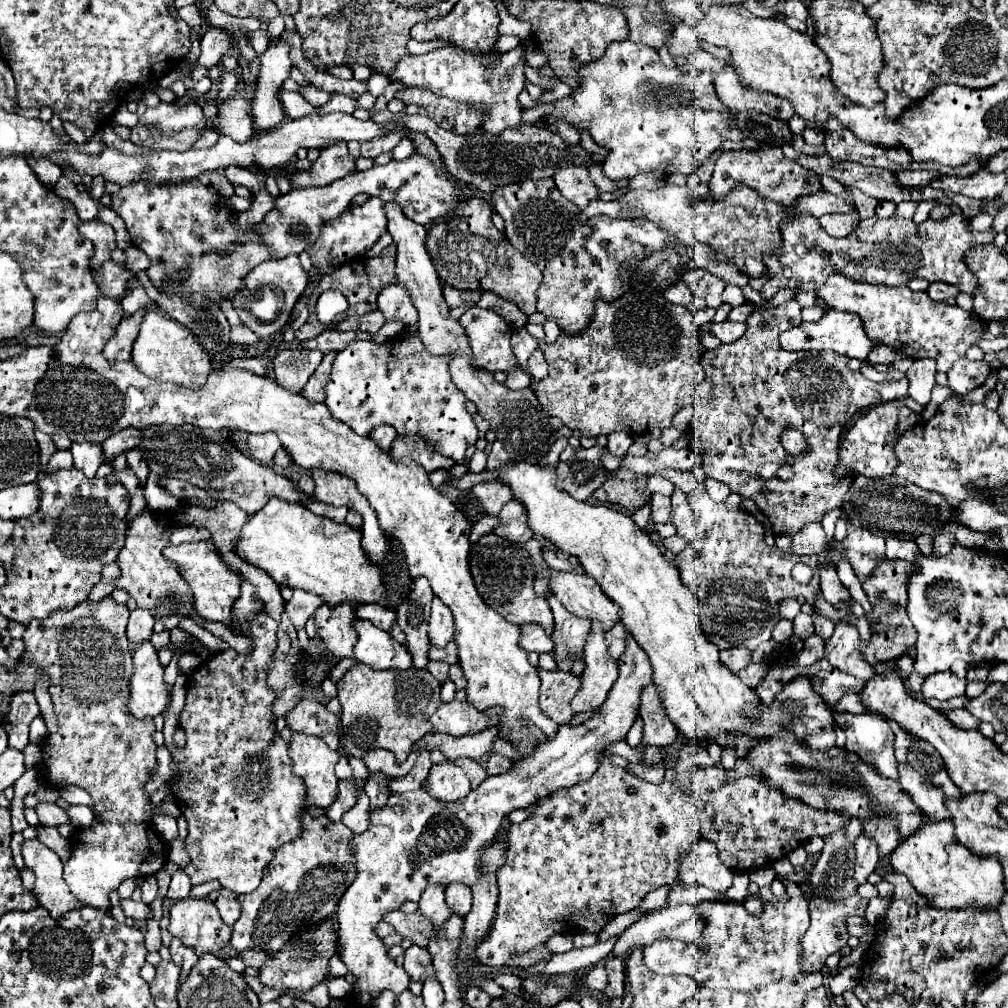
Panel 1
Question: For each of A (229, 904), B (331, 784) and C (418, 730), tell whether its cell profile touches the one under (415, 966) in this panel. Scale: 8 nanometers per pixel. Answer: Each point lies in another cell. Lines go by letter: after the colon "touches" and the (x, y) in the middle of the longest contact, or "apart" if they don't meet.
A: apart
B: apart
C: apart

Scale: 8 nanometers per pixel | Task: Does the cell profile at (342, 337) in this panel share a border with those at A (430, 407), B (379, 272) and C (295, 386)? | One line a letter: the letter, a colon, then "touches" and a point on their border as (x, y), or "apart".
A: touches (352, 342)
B: touches (317, 335)
C: touches (314, 349)

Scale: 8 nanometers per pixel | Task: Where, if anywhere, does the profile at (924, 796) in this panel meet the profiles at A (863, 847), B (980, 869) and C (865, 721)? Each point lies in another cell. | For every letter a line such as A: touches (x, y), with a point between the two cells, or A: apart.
A: apart
B: touches (939, 820)
C: touches (898, 772)

